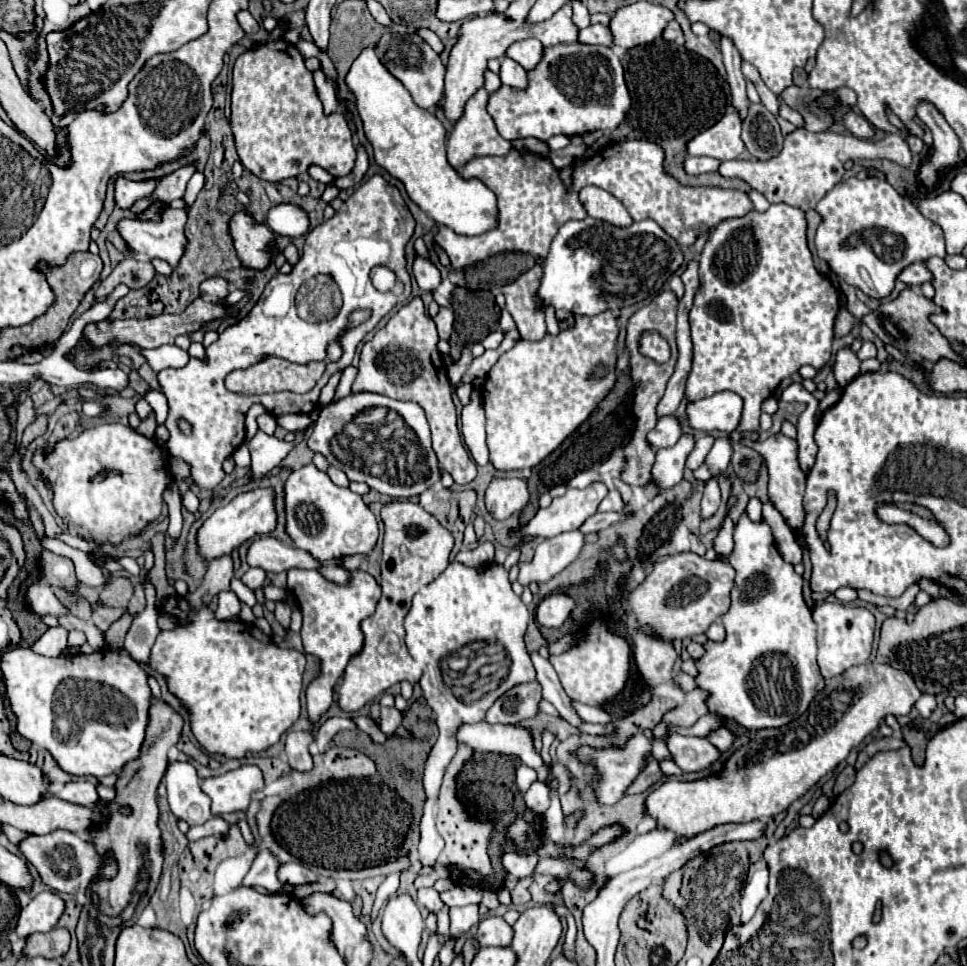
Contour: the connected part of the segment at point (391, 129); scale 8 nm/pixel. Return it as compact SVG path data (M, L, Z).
M364 49L360 53L360 57L352 63L350 73L346 75L346 83L352 89L352 93L356 95L358 113L364 123L364 133L374 147L376 163L380 167L384 167L392 177L396 177L404 183L410 199L430 219L434 219L438 225L450 227L458 235L468 235L468 237L482 235L486 231L492 231L492 227L496 227L496 223L498 223L496 195L480 179L476 179L476 177L464 179L458 173L458 169L454 169L448 163L448 159L446 159L446 129L444 129L442 121L412 101L408 89L380 63L374 49Z

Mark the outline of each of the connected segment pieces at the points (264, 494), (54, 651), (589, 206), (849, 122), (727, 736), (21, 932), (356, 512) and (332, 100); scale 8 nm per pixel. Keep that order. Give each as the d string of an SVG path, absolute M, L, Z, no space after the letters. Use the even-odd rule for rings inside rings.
M258 487L248 493L236 495L228 505L216 509L200 527L198 531L198 545L200 553L206 557L206 561L230 555L236 547L240 547L244 541L250 541L256 535L268 535L276 529L278 513L276 513L276 495L272 487Z
M52 627L30 649L44 657L58 657L68 647L66 639L68 639L68 631L64 627Z
M584 187L580 191L580 201L588 215L594 219L612 223L616 227L628 227L628 223L634 223L626 207L612 193L600 187Z
M846 109L844 113L844 125L848 131L852 131L856 137L862 137L862 139L868 139L870 135L874 135L874 127L858 113L854 113L852 109Z
M722 727L722 729L718 729L718 731L714 731L710 737L708 737L708 741L712 743L712 745L716 745L720 751L728 751L728 749L732 749L732 745L734 745L734 733L732 731L728 731L726 727Z
M42 891L22 909L18 925L16 925L16 935L26 937L36 931L54 929L64 909L66 909L66 903L60 895L52 891Z
M316 465L292 471L286 481L286 531L294 545L310 551L324 565L318 569L326 579L348 583L348 569L338 565L338 557L370 553L378 541L378 521L358 493L338 487Z
M314 71L314 81L316 81L316 89L318 95L324 103L324 113L334 113L338 109L338 101L336 101L336 89L330 81L326 81L322 71Z

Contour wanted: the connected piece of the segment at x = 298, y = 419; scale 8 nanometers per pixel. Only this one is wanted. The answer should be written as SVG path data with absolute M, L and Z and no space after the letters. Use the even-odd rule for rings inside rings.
M302 413L300 415L282 415L280 419L276 419L276 423L280 427L284 427L286 431L302 431L310 425L310 419L308 419L308 415L302 415Z

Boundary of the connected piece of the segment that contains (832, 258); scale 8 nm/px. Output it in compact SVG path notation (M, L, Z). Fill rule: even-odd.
M850 177L836 183L836 187L820 199L816 211L822 217L816 231L818 257L826 261L842 281L872 299L888 297L904 267L924 263L930 257L946 257L940 225L920 215L916 205L878 177Z

